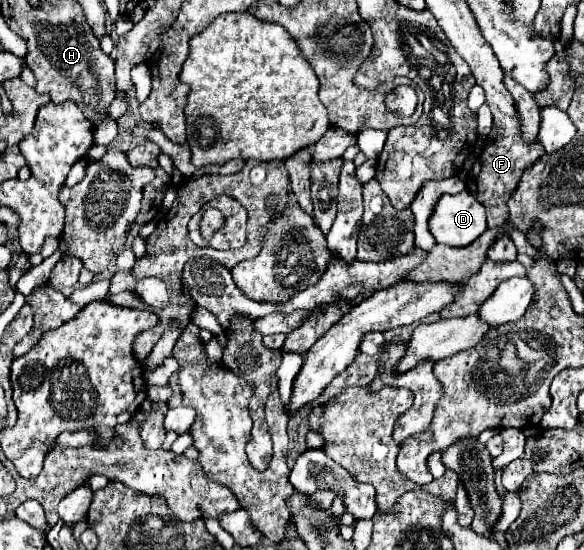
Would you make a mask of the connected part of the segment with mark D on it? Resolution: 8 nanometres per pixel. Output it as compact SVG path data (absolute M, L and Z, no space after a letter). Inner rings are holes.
M470 190L456 196L444 194L432 210L428 228L438 244L462 248L486 230L486 212Z

